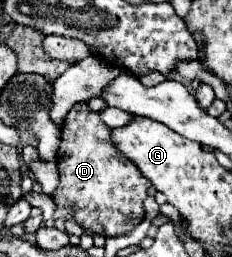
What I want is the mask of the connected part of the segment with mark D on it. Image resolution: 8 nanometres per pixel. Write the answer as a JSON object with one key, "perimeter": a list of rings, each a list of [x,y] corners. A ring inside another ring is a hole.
{"perimeter":[[[86,102],[76,104],[70,114],[66,116],[66,122],[62,126],[62,134],[60,134],[60,146],[56,152],[56,162],[58,162],[58,170],[60,170],[60,184],[54,196],[56,202],[56,212],[54,218],[62,218],[62,220],[76,220],[82,228],[92,230],[96,234],[102,236],[120,236],[120,234],[128,234],[132,232],[142,220],[144,220],[144,198],[148,196],[146,190],[150,188],[150,180],[146,180],[134,162],[130,162],[122,152],[118,152],[114,148],[112,136],[110,136],[112,128],[108,128],[102,118],[98,116],[98,112],[92,112],[88,108]]]}

